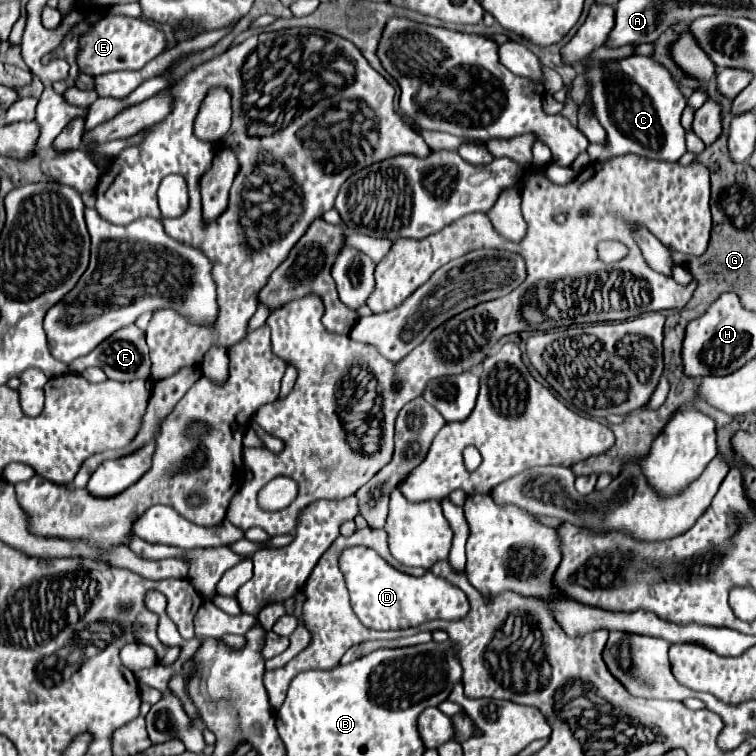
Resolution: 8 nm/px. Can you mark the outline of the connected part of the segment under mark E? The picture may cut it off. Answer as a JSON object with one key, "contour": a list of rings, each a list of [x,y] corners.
{"contour":[[[105,14],[95,24],[91,24],[91,28],[85,34],[79,36],[77,64],[83,74],[89,74],[93,78],[115,70],[141,70],[149,60],[163,54],[165,48],[165,32],[159,30],[153,22],[143,18]]]}

